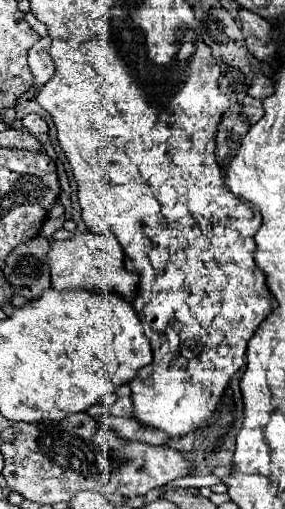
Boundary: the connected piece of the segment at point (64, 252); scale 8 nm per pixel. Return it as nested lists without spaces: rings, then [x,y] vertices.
[[[75,233],[65,241],[51,241],[51,251],[47,255],[51,271],[51,287],[57,291],[63,289],[101,289],[107,293],[119,293],[125,299],[133,299],[139,277],[133,271],[127,271],[121,261],[121,243],[115,235],[97,235],[97,233]]]

